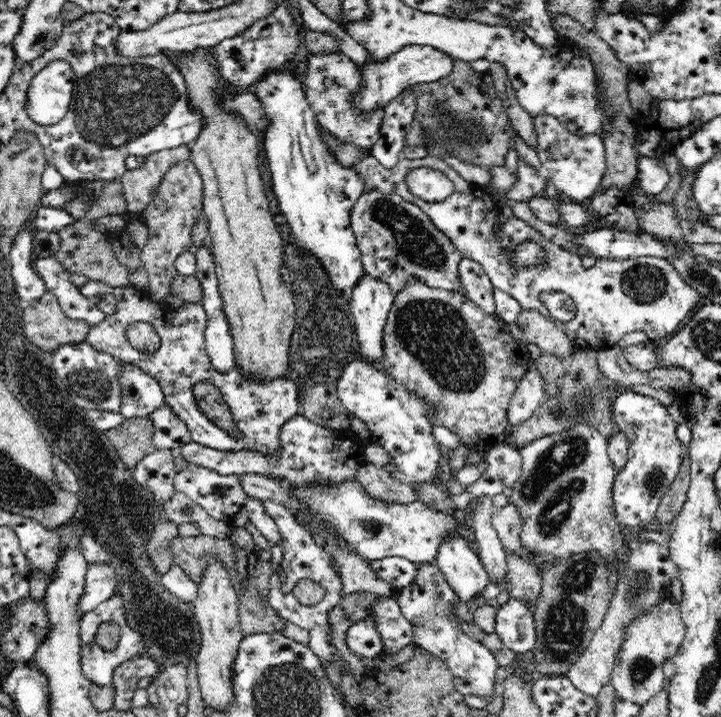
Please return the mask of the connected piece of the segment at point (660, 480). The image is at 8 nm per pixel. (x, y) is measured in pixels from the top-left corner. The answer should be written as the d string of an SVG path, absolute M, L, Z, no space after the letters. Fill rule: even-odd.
M632 391L620 393L613 402L612 414L614 421L619 426L619 430L628 437L628 456L624 466L617 471L613 484L613 505L614 514L617 515L617 521L623 526L637 528L654 522L661 498L668 492L670 485L673 484L678 471L681 468L681 462L686 451L680 445L680 441L676 437L677 424L672 421L672 417L668 413L668 407L664 406L660 401L638 394Z

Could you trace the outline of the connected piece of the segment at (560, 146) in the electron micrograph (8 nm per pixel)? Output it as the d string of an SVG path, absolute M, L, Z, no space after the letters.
M541 116L533 120L535 134L538 136L537 154L540 163L544 166L548 181L567 201L580 202L582 199L592 197L598 191L607 170L603 138L598 134L586 138L575 137L566 126L551 116Z

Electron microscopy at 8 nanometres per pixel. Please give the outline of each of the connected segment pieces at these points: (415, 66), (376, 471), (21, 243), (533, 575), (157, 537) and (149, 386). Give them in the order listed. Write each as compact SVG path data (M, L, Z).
M408 45L400 48L396 54L390 54L386 60L378 62L371 54L370 62L359 66L362 73L363 88L352 99L351 104L359 114L370 114L378 108L385 108L398 94L402 94L406 87L416 84L438 81L444 75L450 74L454 66L454 58L431 46Z
M367 460L357 470L356 479L370 497L374 497L379 501L410 504L418 500L418 492L414 494L413 488L406 488L406 486L400 488L392 474Z
M26 226L16 234L8 254L16 295L18 295L18 299L28 304L40 298L47 289L42 277L38 276L33 267L34 238L29 230L30 228Z
M509 550L505 552L510 598L522 600L522 603L529 604L530 610L534 610L542 589L541 572L535 565L522 560L521 556L512 554Z
M171 520L165 523L158 522L155 531L150 535L147 542L149 559L154 564L154 569L162 577L170 571L173 566L173 555L169 551L169 542L178 536L178 523Z
M119 361L118 384L122 387L120 414L126 419L144 418L165 404L160 383L154 376L136 367L136 364Z

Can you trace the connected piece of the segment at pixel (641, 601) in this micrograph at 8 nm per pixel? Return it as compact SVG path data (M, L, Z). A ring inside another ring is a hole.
M646 540L634 546L633 552L629 554L629 561L626 562L626 570L618 575L616 592L610 600L602 625L594 632L586 650L564 674L580 692L595 698L602 687L611 682L614 654L622 647L627 623L643 612L650 611L656 604L662 603L672 580L678 578L679 571L669 555L667 543L658 544L657 541Z

